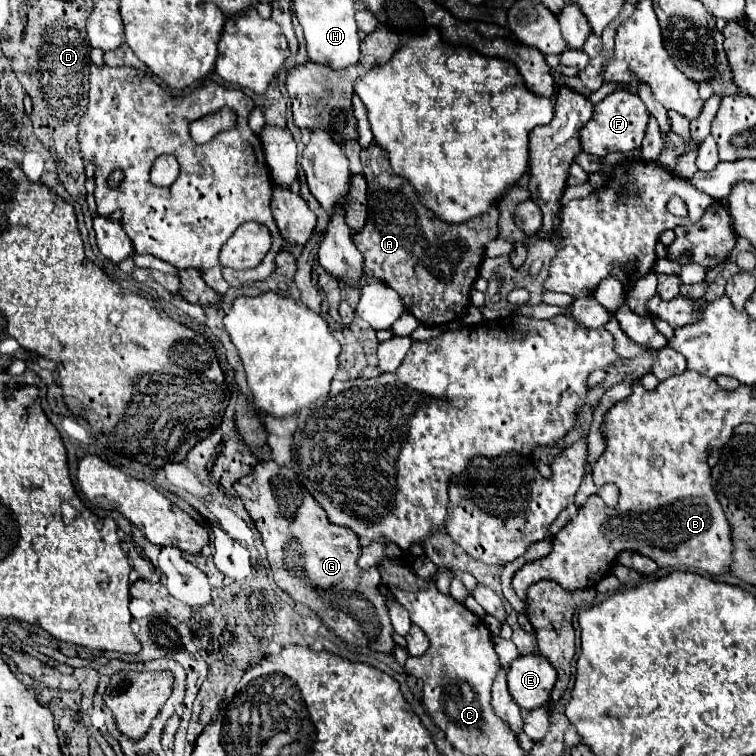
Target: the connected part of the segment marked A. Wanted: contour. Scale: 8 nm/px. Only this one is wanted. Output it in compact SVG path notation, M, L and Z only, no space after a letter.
M371 142L361 152L363 162L363 176L367 180L367 206L369 216L367 224L361 232L353 234L353 242L363 254L363 268L367 276L375 276L387 286L391 286L401 298L403 304L413 316L431 326L431 324L445 324L459 320L469 306L469 290L477 280L479 266L483 262L483 248L487 240L497 236L497 220L495 216L475 216L475 220L467 220L467 224L447 224L445 220L435 220L431 212L427 212L419 204L419 194L411 188L409 180L403 180L391 172L391 164L387 160L387 150L379 148L379 144Z

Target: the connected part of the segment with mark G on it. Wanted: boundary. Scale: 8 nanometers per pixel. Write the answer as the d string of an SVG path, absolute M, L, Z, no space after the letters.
M273 460L271 468L253 468L253 472L239 478L233 488L261 534L277 586L293 600L307 604L349 644L363 646L363 642L367 642L373 650L393 652L393 626L385 600L377 590L381 574L377 568L357 568L361 544L355 532L331 524L319 502L299 484L295 472Z

